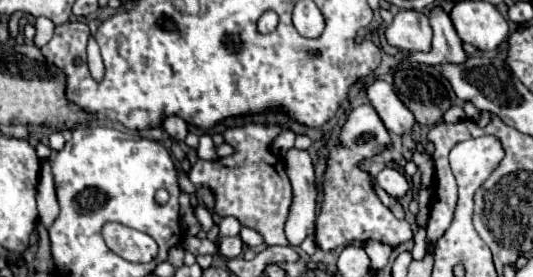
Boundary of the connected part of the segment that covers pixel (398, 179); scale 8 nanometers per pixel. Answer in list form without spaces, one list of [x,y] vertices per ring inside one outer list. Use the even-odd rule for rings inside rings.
[[[385,167],[377,177],[375,183],[385,189],[391,197],[403,197],[409,191],[409,183],[405,179],[405,175],[401,175],[397,169]]]

